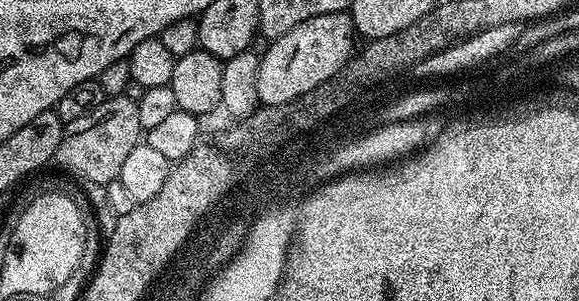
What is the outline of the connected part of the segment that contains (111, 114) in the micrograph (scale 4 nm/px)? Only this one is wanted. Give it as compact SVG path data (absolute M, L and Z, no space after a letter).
M123 96L107 97L100 107L96 107L96 111L92 111L92 115L65 122L53 164L90 185L105 187L118 179L120 167L124 167L124 159L132 152L132 147L140 144L143 137L138 102Z

